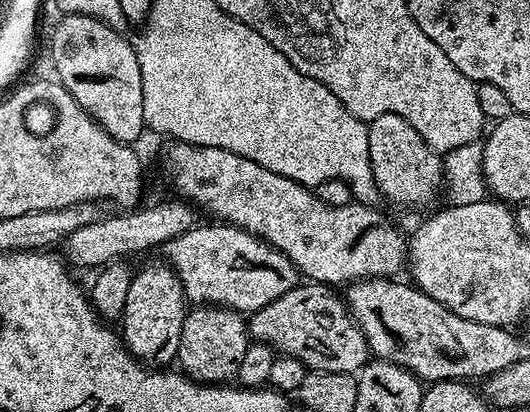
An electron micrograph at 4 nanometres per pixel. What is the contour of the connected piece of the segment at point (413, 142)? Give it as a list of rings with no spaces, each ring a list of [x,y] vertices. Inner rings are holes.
[[[388,112],[368,121],[368,125],[371,174],[382,197],[386,196],[391,203],[402,204],[405,208],[417,208],[427,203],[436,192],[442,191],[442,157],[426,146],[411,122],[399,114]]]

